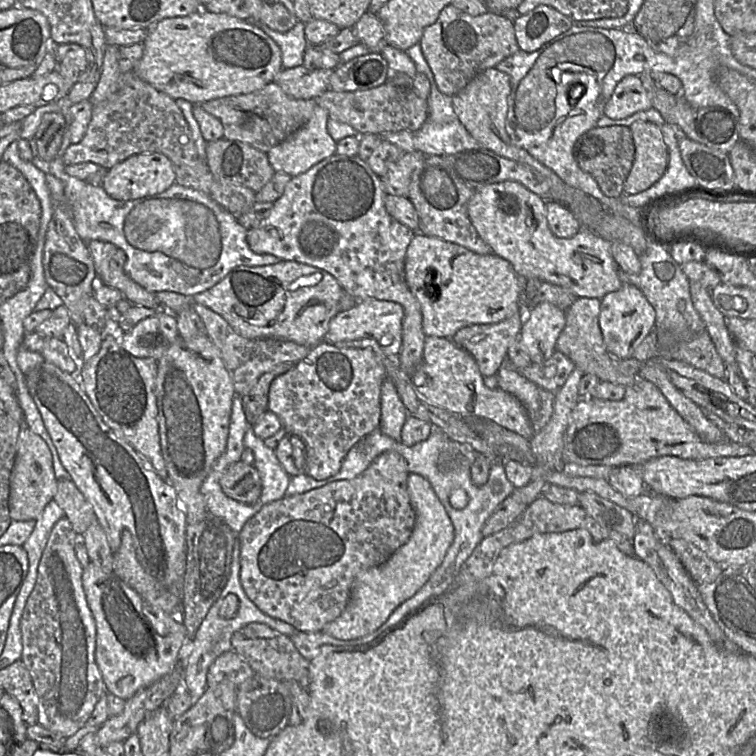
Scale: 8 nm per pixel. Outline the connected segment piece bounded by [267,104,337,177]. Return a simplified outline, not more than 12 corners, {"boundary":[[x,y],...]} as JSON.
{"boundary":[[327,110],[267,152],[276,172],[295,177],[336,154]]}

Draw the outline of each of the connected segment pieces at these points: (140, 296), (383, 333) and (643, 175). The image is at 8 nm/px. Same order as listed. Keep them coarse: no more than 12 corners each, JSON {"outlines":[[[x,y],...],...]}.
{"outlines":[[[100,240],[86,246],[99,284],[132,305],[161,309],[155,293],[125,273],[123,250]],[[369,298],[330,323],[331,344],[375,340],[387,357],[402,346],[403,307]],[[653,122],[629,126],[635,146],[623,195],[653,186],[668,148]]]}

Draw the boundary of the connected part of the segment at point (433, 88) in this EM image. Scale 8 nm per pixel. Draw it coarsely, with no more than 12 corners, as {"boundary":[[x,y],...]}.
{"boundary":[[430,82],[428,120],[414,148],[426,156],[483,148],[458,121],[452,97]]}

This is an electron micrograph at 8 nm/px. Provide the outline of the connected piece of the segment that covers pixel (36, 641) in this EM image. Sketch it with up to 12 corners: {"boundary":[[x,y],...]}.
{"boundary":[[62,517],[21,618],[37,724],[69,738],[109,694]]}

